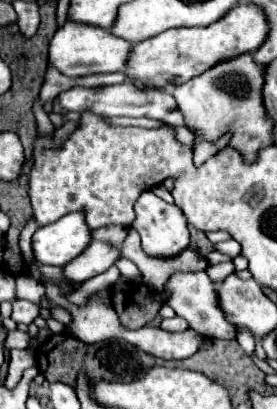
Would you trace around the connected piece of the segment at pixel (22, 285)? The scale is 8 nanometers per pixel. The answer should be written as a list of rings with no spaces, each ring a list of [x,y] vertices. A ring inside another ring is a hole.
[[[22,274],[16,277],[16,298],[25,299],[36,304],[40,304],[45,295],[45,287],[42,283],[30,278],[24,278]]]

